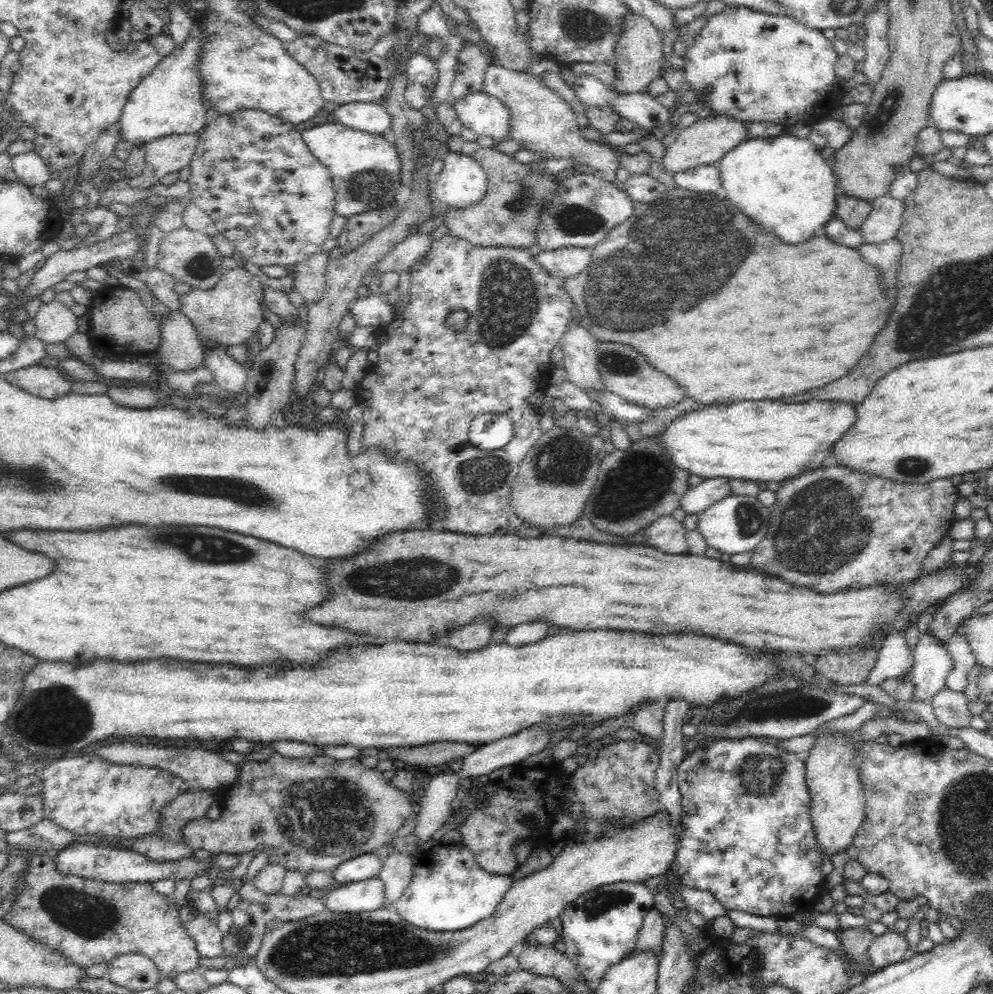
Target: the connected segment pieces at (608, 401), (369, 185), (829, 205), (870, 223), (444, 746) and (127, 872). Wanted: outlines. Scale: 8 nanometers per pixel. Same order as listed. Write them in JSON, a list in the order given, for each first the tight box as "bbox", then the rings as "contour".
[{"bbox":[582,390,650,424],"contour":[[[582,390],[588,397],[598,403],[608,415],[614,415],[625,424],[643,422],[645,415],[650,415],[650,409],[644,409],[629,400],[621,398],[608,390]]]},{"bbox":[300,123,400,218],"contour":[[[324,123],[300,132],[300,137],[308,147],[310,153],[318,159],[328,170],[332,177],[335,194],[335,214],[344,218],[351,217],[360,212],[372,209],[384,209],[395,202],[396,192],[400,188],[400,157],[392,139],[382,135],[373,135],[348,128],[338,123]]]},{"bbox":[717,134,836,244],"contour":[[[790,134],[747,137],[717,163],[721,186],[728,198],[756,224],[788,244],[808,240],[835,216],[836,177],[821,149],[809,139]]]},{"bbox":[860,194,903,244],"contour":[[[886,194],[870,204],[872,210],[860,230],[863,243],[882,244],[896,238],[903,221],[903,202]]]},{"bbox":[389,742,478,766],"contour":[[[435,742],[419,747],[389,749],[395,763],[400,765],[429,765],[439,766],[445,762],[463,759],[472,754],[478,745],[466,744],[464,742]]]},{"bbox":[52,843,206,883],"contour":[[[84,843],[73,844],[52,855],[52,861],[56,865],[59,874],[68,874],[96,881],[123,883],[123,882],[147,882],[151,883],[165,878],[188,878],[191,880],[205,874],[206,865],[195,858],[185,858],[179,861],[156,862],[147,856],[134,850],[124,850],[101,844]]]}]

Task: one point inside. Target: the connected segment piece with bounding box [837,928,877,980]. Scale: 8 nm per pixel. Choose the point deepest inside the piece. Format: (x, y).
(855, 942)

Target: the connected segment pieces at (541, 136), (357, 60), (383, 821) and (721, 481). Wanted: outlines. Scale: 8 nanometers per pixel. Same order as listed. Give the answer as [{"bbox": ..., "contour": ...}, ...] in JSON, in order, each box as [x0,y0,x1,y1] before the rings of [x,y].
[{"bbox":[481,65,619,182],"contour":[[[491,65],[485,71],[481,90],[496,97],[508,109],[506,139],[517,142],[520,149],[538,153],[539,158],[568,159],[576,164],[594,166],[605,181],[614,182],[616,169],[619,168],[616,152],[606,145],[586,139],[572,107],[538,77]]]},{"bbox":[283,35,391,104],"contour":[[[308,35],[292,39],[283,44],[288,54],[304,66],[319,82],[321,95],[328,104],[348,104],[350,102],[383,101],[391,84],[390,70],[384,58],[378,58],[371,51],[359,52],[351,47],[338,46],[326,42],[320,36]]]},{"bbox":[181,752,414,878],"contour":[[[274,752],[272,756],[266,761],[250,761],[246,760],[238,766],[238,774],[236,780],[222,792],[223,800],[220,805],[221,816],[214,821],[208,817],[194,819],[188,822],[181,830],[185,843],[193,850],[208,850],[216,855],[219,854],[235,854],[240,856],[244,853],[255,852],[260,849],[271,849],[271,854],[276,854],[276,863],[286,869],[286,872],[298,871],[306,878],[313,872],[324,872],[325,870],[336,870],[340,864],[347,860],[356,858],[361,854],[368,854],[375,852],[378,848],[384,850],[386,845],[396,836],[399,828],[405,822],[405,819],[412,814],[414,810],[413,800],[408,792],[394,788],[389,781],[387,781],[376,768],[369,769],[360,763],[359,759],[352,759],[347,761],[338,761],[333,758],[324,758],[322,756],[315,756],[314,758],[286,758],[281,754]]]},{"bbox":[679,478,730,514],"contour":[[[727,478],[703,479],[703,481],[688,489],[680,498],[679,508],[686,514],[698,514],[730,494]]]}]

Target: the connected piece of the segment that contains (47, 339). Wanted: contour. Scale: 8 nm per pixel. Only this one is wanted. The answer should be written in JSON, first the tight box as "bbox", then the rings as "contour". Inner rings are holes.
{"bbox":[34,301,78,345],"contour":[[[52,301],[42,303],[34,318],[36,339],[45,345],[61,344],[68,342],[72,334],[77,332],[78,317],[64,307],[61,303]]]}

